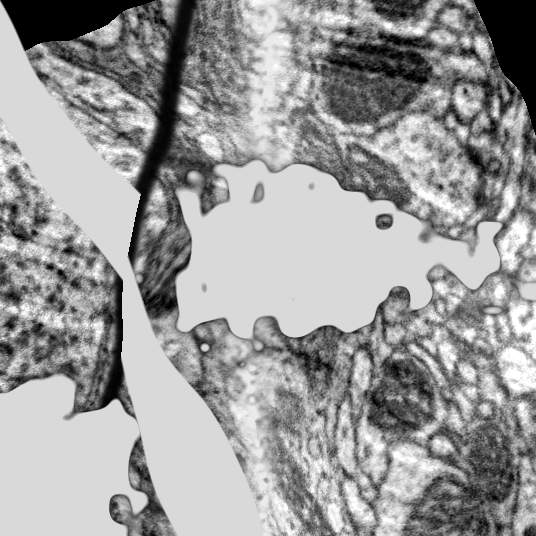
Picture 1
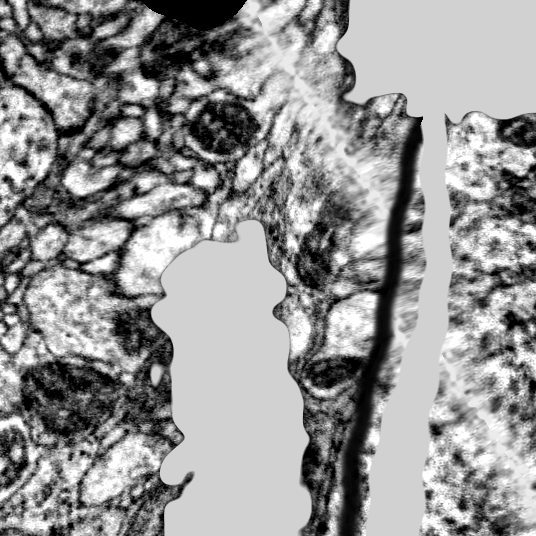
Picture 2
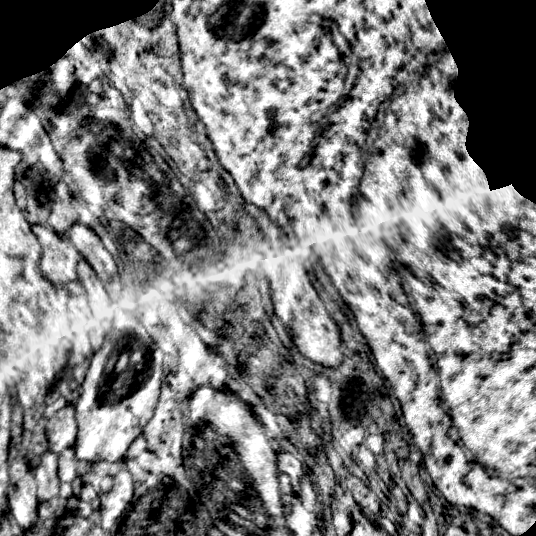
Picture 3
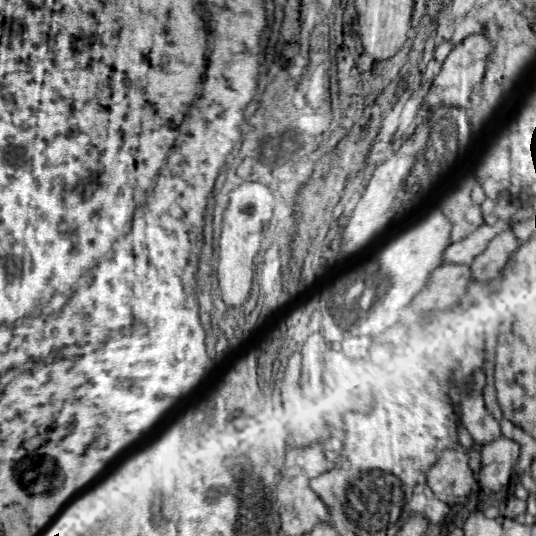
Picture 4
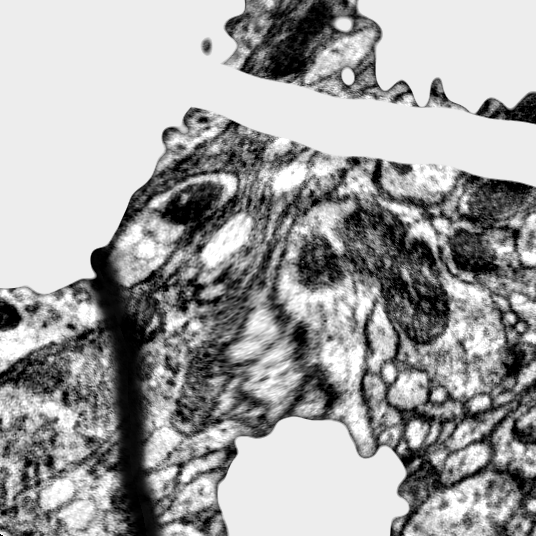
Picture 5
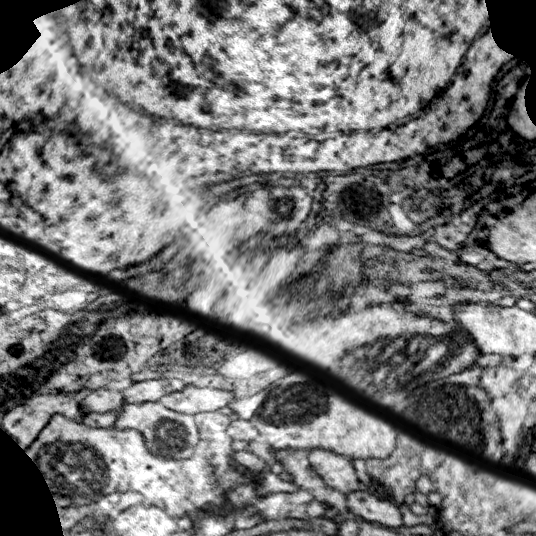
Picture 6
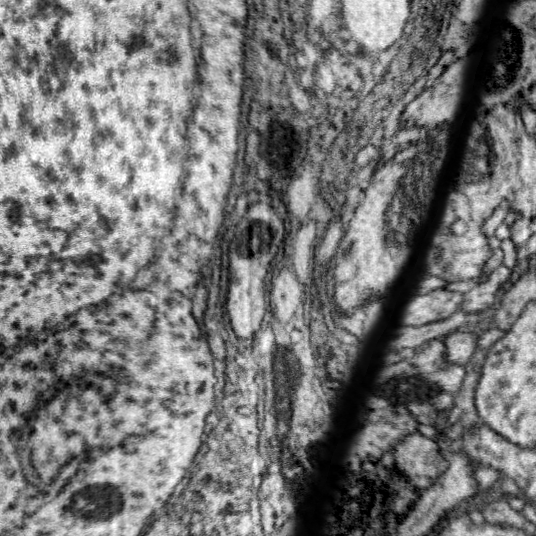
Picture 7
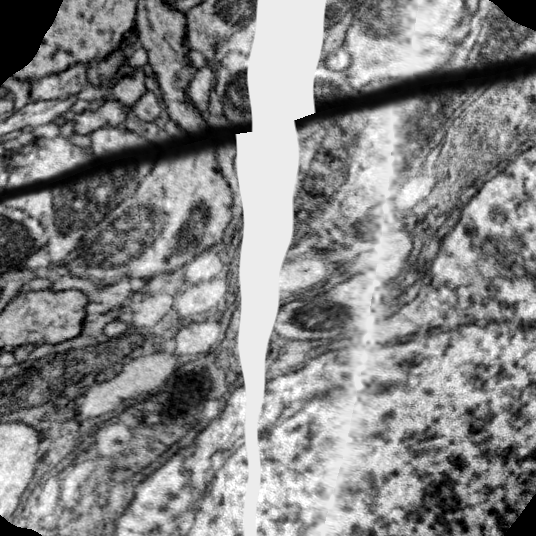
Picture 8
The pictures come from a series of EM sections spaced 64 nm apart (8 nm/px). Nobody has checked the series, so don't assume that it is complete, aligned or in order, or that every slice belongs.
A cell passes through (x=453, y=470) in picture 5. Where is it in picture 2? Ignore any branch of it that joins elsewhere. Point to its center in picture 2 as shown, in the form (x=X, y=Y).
(x=3, y=238)

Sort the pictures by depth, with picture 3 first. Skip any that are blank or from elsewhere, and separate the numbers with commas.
3, 4, 6, 7, 2, 1, 8, 5

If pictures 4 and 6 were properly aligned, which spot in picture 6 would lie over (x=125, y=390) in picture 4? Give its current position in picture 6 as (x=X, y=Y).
(x=90, y=224)

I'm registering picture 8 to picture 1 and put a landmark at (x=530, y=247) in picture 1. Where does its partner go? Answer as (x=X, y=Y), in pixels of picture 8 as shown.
(x=48, y=76)

